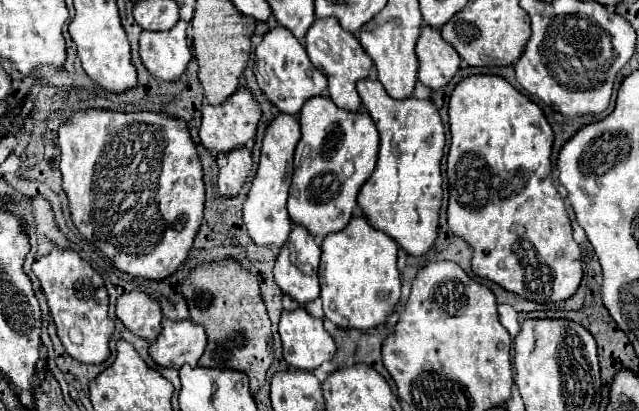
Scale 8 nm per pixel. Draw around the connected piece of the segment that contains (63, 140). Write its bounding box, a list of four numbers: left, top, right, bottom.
[58,109,204,281]

